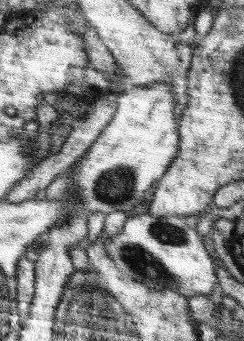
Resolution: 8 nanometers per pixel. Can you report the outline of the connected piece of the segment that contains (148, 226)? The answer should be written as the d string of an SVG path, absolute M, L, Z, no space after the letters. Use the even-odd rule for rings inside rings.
M129 214L120 234L110 237L104 247L120 271L156 291L172 290L188 297L210 295L219 283L212 257L201 236L186 222L186 216Z

